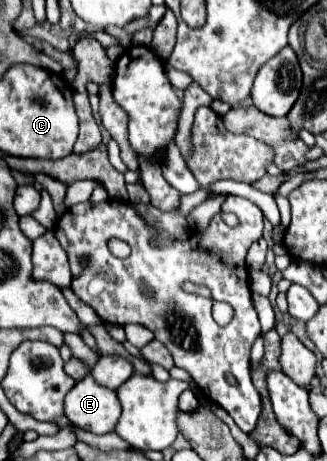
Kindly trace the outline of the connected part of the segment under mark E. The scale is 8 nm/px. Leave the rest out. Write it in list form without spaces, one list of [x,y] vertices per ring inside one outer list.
[[[87,374],[67,392],[65,416],[83,430],[107,434],[121,416],[121,404],[115,390],[97,384],[91,374]]]

